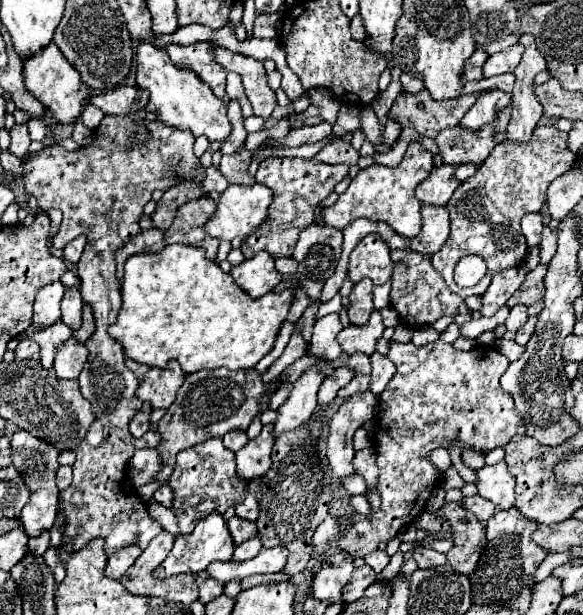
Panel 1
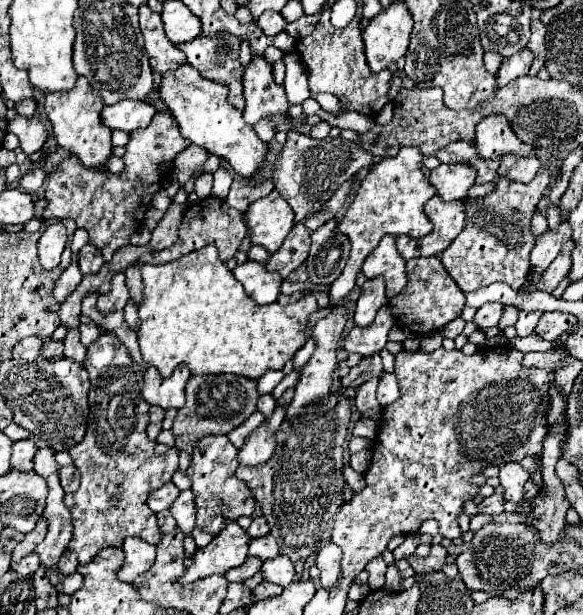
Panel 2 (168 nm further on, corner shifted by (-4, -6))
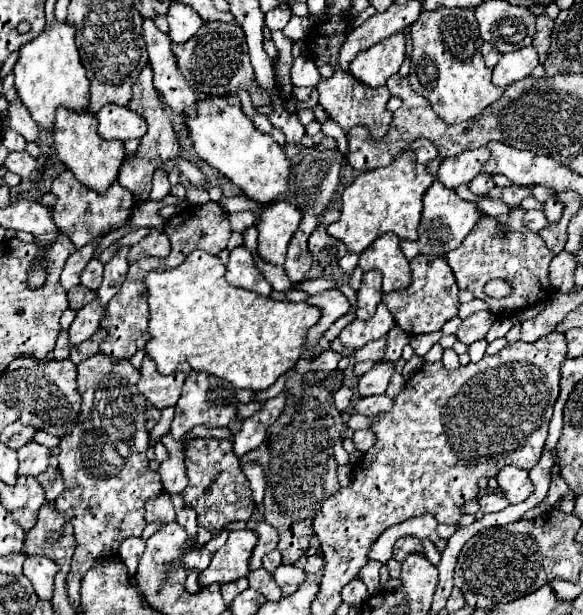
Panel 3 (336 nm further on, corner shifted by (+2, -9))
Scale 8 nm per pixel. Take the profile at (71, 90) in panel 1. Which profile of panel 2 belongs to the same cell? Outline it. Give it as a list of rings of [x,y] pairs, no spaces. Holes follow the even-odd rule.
[[[81,75],[77,77],[77,87],[69,89],[69,91],[45,93],[45,113],[47,113],[47,117],[49,117],[51,125],[53,125],[53,135],[55,135],[57,143],[59,143],[63,149],[75,153],[75,155],[81,159],[83,165],[95,167],[95,169],[105,169],[105,161],[111,157],[111,147],[113,147],[113,145],[111,145],[111,129],[105,127],[105,125],[101,123],[101,117],[99,117],[101,109],[103,109],[103,101],[101,101],[99,93],[97,93],[97,91],[89,85],[89,81],[85,81],[85,77],[81,77]]]

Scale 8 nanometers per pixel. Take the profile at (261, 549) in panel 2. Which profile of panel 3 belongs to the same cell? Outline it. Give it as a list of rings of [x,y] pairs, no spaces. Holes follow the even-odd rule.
[[[273,550],[273,552],[269,552],[269,554],[263,558],[263,568],[265,568],[267,572],[275,572],[277,566],[281,566],[281,552],[279,552],[279,550]]]

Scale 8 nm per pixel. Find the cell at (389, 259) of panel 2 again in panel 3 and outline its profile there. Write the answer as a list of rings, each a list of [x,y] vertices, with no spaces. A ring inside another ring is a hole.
[[[379,236],[367,252],[359,256],[359,268],[363,272],[367,270],[381,270],[383,272],[383,292],[395,292],[403,290],[411,284],[411,268],[409,260],[403,256],[399,248],[397,236]]]

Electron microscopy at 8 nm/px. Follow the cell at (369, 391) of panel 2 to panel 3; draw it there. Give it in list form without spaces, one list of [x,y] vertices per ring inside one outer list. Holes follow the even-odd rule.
[[[379,360],[367,374],[361,376],[359,392],[365,392],[363,396],[367,396],[367,392],[385,392],[393,372],[395,372],[395,362]]]

